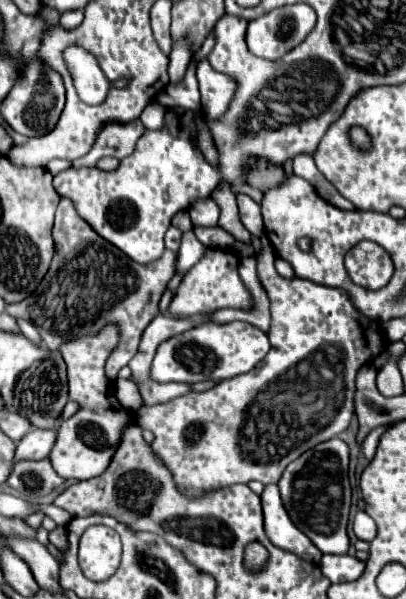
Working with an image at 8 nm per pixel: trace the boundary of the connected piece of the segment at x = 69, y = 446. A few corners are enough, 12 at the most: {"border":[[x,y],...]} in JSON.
{"border":[[118,324],[60,348],[70,398],[50,454],[66,480],[108,468],[136,414],[104,372]]}

